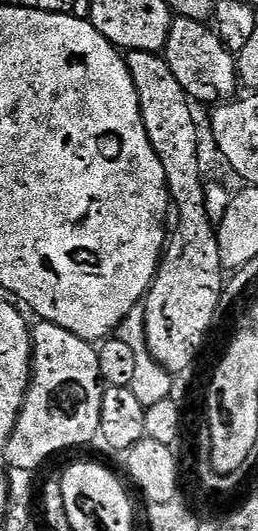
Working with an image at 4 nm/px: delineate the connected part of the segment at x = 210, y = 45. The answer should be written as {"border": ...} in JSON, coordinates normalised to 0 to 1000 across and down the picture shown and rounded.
{"border":[[[671,36],[643,111],[659,132],[674,132],[674,147],[690,147],[705,169],[721,169],[748,190],[779,188],[791,196],[814,196],[810,200],[841,200],[895,190],[919,179],[919,107],[802,43]]]}

